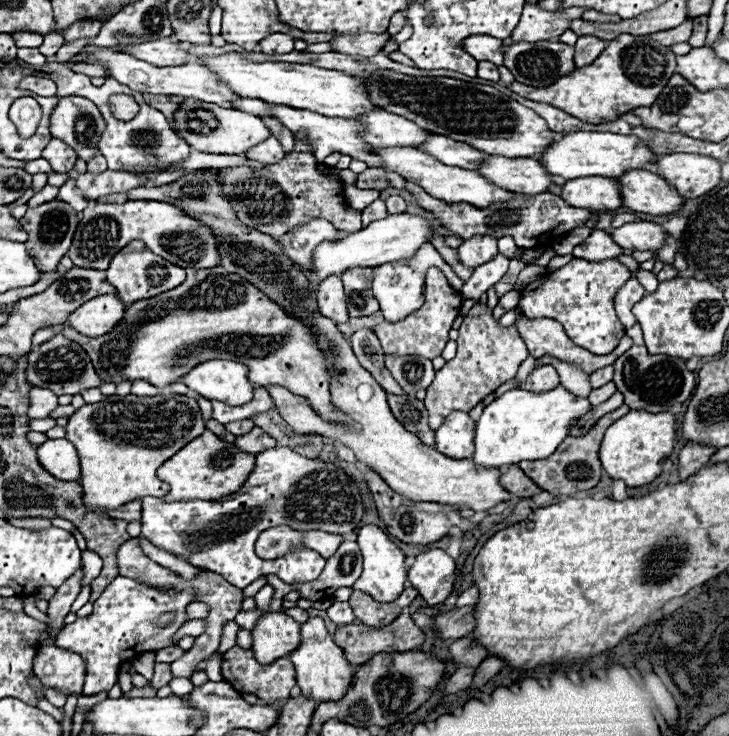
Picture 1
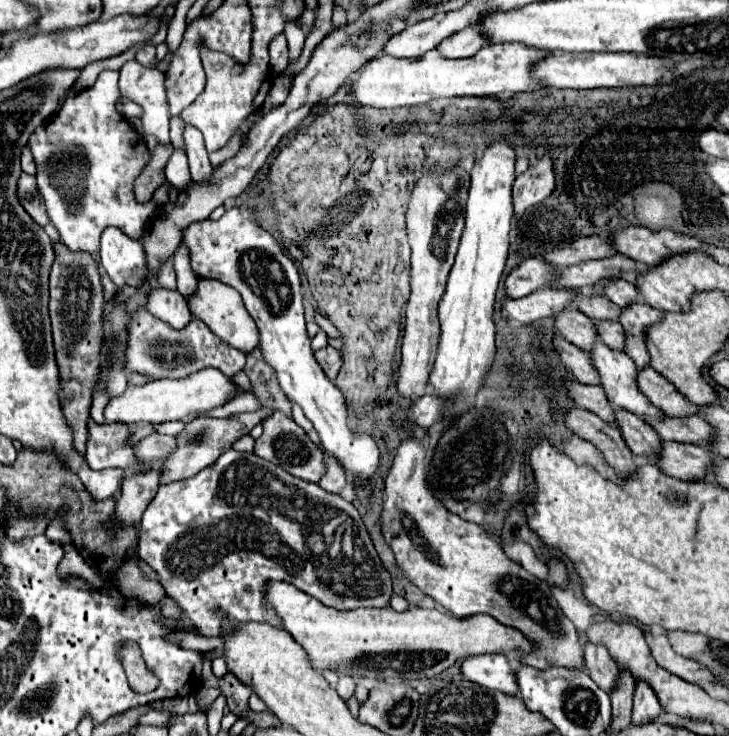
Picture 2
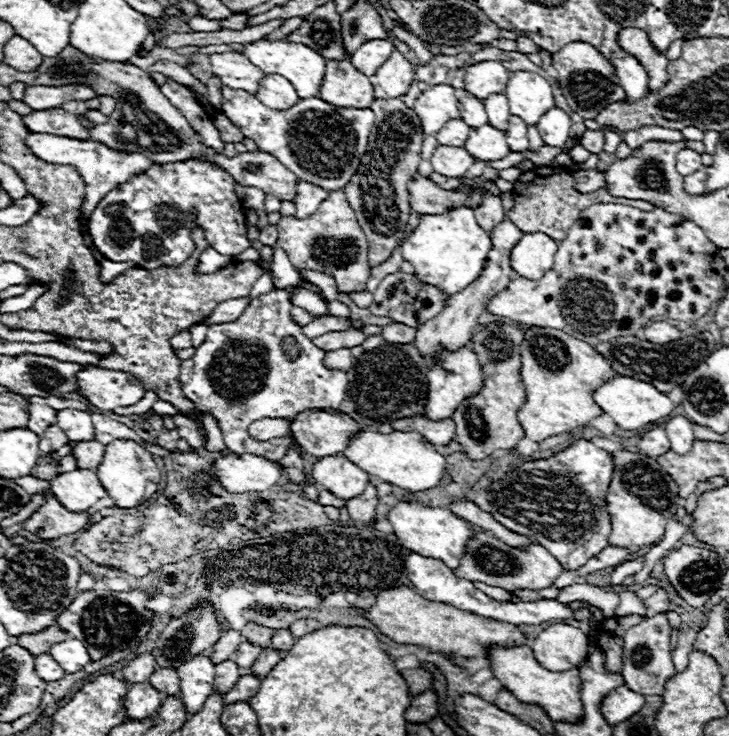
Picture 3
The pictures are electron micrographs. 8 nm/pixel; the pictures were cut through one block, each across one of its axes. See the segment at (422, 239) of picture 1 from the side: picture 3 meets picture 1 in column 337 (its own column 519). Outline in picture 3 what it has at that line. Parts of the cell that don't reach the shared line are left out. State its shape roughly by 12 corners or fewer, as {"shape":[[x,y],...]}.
{"shape":[[524,234],[510,252],[520,276],[536,280],[552,270],[558,242]]}

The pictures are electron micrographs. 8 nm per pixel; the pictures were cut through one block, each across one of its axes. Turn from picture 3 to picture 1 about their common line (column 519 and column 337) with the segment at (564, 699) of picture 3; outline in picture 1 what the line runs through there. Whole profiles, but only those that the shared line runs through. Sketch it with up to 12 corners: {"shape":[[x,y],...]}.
{"shape":[[322,618],[288,654],[304,696],[340,698],[352,668]]}

